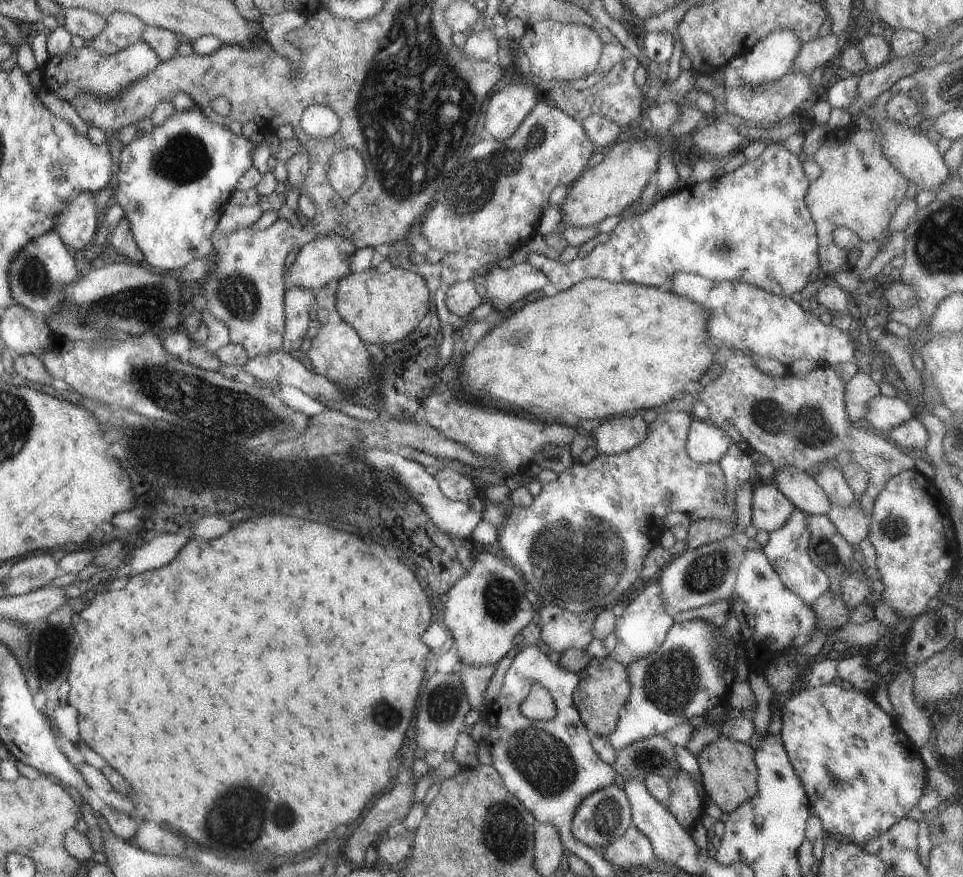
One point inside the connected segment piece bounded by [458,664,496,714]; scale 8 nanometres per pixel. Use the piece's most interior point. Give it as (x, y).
(473, 679)

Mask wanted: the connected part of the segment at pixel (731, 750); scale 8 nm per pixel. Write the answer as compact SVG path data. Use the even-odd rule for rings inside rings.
M720 736L714 742L711 741L703 746L697 756L700 785L703 792L705 792L707 799L711 800L722 813L730 813L743 802L747 802L749 798L753 798L757 792L757 771L753 750L748 743L741 743Z

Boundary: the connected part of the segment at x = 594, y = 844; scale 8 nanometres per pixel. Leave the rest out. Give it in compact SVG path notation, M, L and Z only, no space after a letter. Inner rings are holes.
M613 783L611 786L605 786L593 794L589 794L587 798L583 799L583 802L579 803L571 820L571 838L575 838L577 842L581 842L599 853L601 846L607 846L611 840L619 838L627 830L629 824L630 809L626 794L623 789Z

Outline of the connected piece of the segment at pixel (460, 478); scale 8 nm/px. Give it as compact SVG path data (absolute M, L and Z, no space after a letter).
M448 467L437 470L432 481L436 484L435 488L439 489L447 500L464 501L477 494L475 483L472 483L465 475Z

